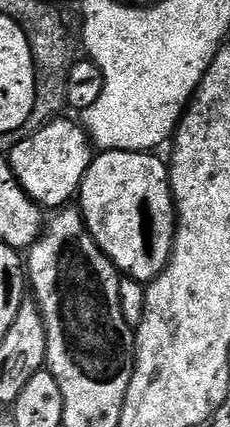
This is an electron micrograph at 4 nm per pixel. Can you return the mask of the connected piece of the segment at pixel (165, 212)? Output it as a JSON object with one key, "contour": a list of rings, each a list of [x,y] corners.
{"contour":[[[139,150],[98,153],[90,162],[79,191],[81,216],[95,244],[111,259],[118,275],[142,284],[163,273],[173,251],[175,211],[173,193],[169,191],[169,167],[157,156]]]}

